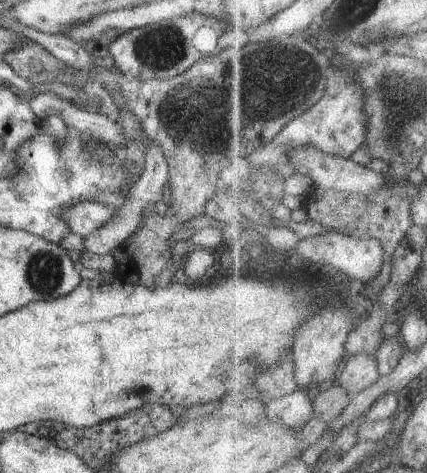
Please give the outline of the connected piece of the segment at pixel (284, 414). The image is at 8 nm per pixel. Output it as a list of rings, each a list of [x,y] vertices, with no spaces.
[[[302,388],[280,399],[273,399],[267,404],[267,414],[272,421],[288,427],[303,428],[316,417],[316,410],[308,390]]]

